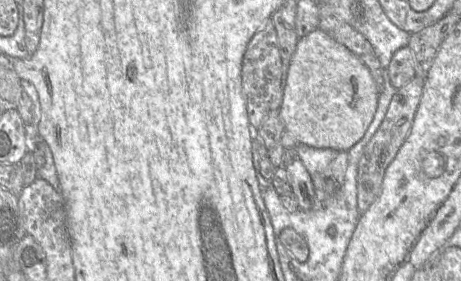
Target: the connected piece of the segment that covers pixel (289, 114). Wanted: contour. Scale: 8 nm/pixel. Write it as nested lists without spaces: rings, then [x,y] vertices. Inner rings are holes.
[[[316,29],[308,35],[299,38],[296,50],[290,61],[286,83],[283,88],[283,99],[279,107],[279,114],[284,123],[285,131],[293,134],[293,136],[300,144],[305,144],[314,148],[331,148],[337,150],[338,152],[348,151],[364,136],[376,112],[379,95],[380,91],[367,66],[347,47],[338,43],[326,32],[320,29]]]

